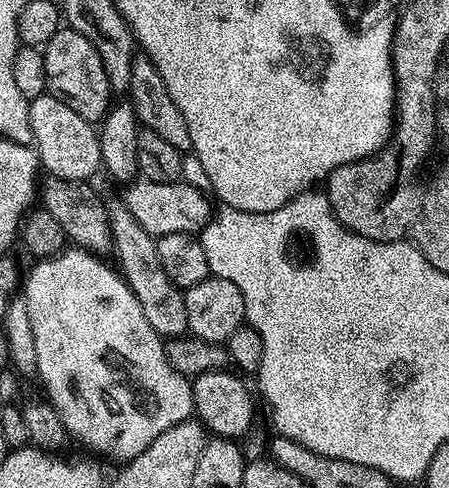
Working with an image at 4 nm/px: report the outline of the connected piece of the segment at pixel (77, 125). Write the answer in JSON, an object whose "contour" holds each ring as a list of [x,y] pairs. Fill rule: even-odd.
{"contour":[[[44,92],[41,96],[30,99],[27,104],[29,112],[29,128],[33,132],[35,147],[39,153],[39,165],[47,174],[52,174],[65,180],[77,180],[86,182],[94,179],[95,173],[100,173],[103,161],[101,160],[101,148],[99,147],[99,136],[96,127],[85,121],[69,104],[61,104],[61,100],[54,98],[52,94]]]}

